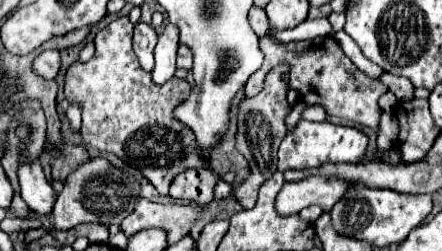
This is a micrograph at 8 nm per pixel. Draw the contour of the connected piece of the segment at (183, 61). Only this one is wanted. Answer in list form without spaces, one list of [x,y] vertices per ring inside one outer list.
[[[185,43],[179,45],[179,55],[177,55],[177,67],[183,67],[183,69],[191,69],[193,65],[193,55],[189,51],[189,47]]]

